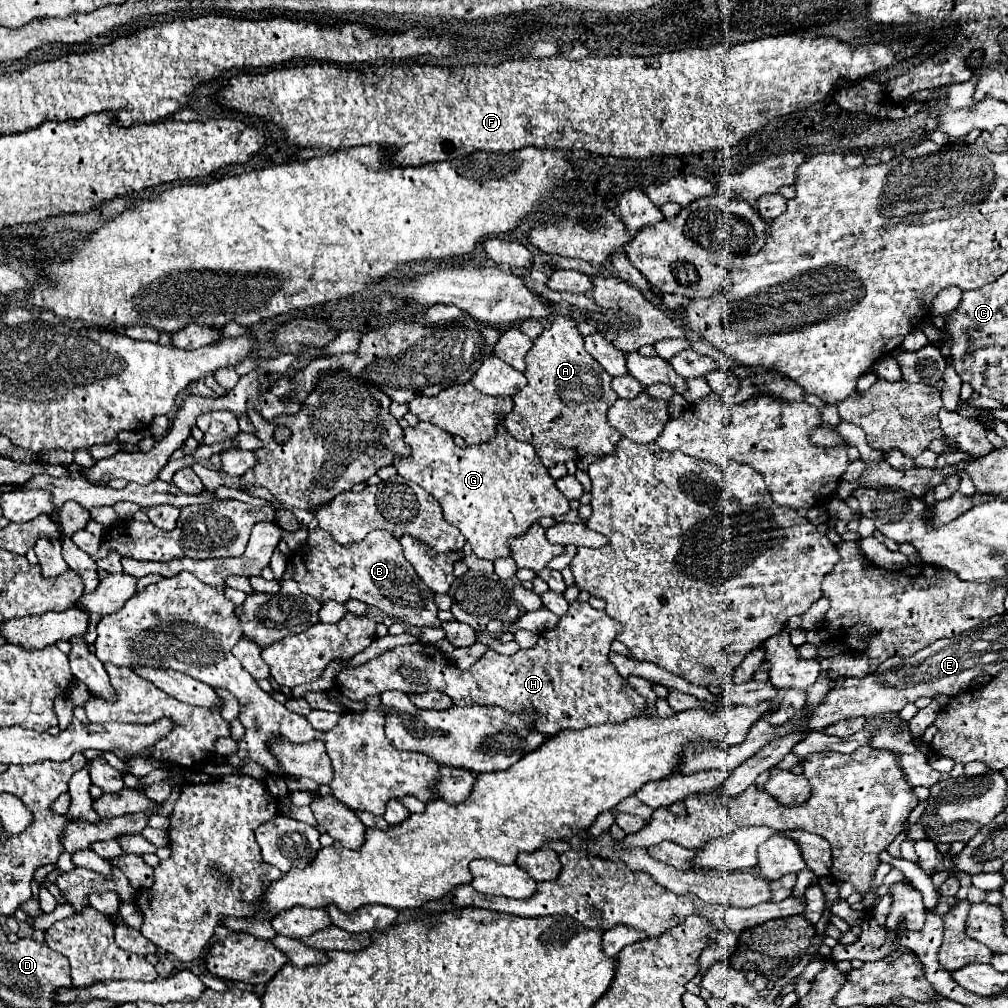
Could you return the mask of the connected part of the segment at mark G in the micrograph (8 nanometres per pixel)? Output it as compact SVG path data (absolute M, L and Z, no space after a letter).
M433 423L407 427L405 441L413 453L397 459L393 467L401 477L415 481L441 503L445 521L465 535L473 553L481 559L509 557L507 541L511 537L523 535L543 515L559 517L569 511L569 501L557 491L533 445L511 437L503 425L497 427L493 441L467 445L465 449L457 447L453 435Z

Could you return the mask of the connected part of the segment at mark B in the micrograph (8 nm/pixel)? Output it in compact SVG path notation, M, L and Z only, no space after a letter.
M313 529L309 531L307 543L293 553L291 563L293 579L299 583L299 589L319 603L347 603L349 599L359 599L407 625L441 625L437 617L435 593L417 577L411 563L403 557L399 541L389 531L373 531L361 543L341 545L323 529Z

